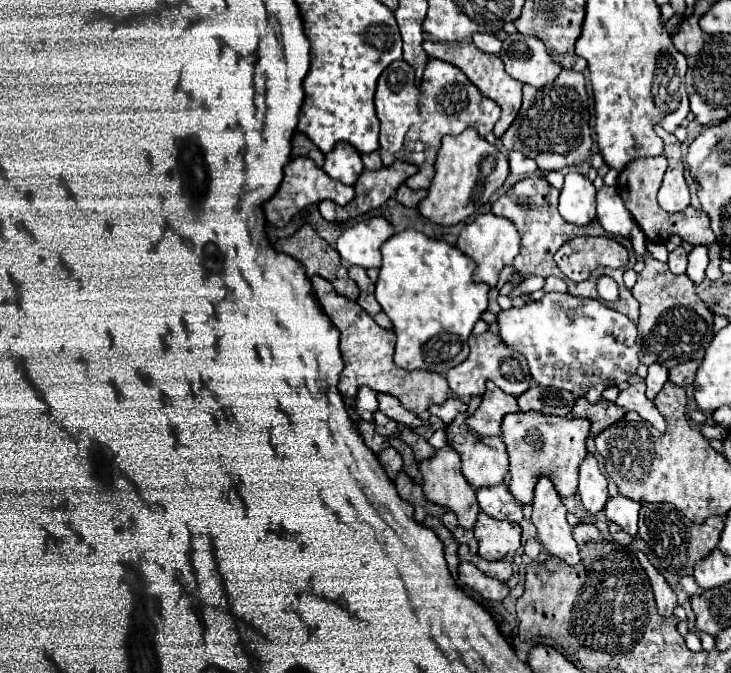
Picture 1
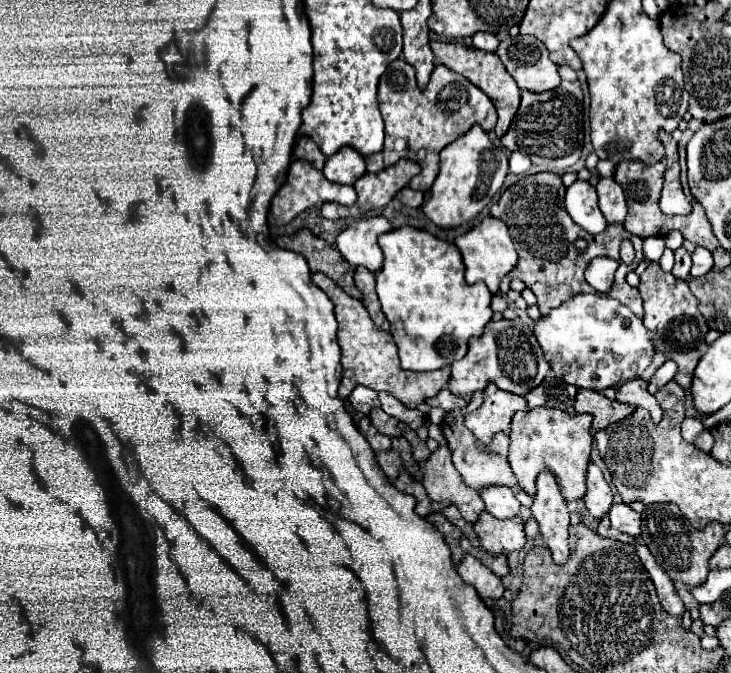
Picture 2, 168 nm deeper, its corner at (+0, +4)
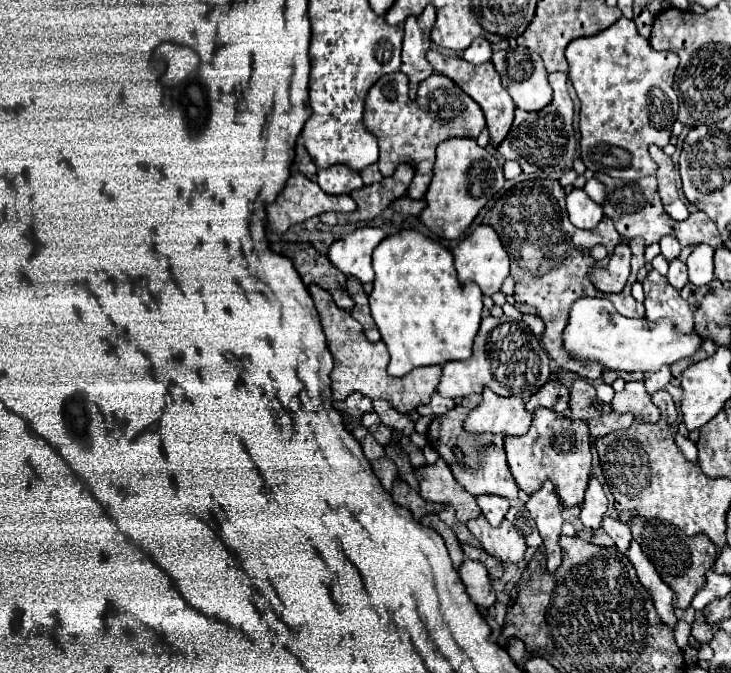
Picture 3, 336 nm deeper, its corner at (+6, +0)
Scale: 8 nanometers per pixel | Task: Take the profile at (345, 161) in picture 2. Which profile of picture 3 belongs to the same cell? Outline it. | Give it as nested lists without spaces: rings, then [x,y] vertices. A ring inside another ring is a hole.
[[[331,165],[327,169],[319,169],[317,175],[319,175],[317,183],[321,185],[321,189],[331,195],[351,193],[363,187],[359,171],[353,171],[351,167],[345,167],[345,165]]]

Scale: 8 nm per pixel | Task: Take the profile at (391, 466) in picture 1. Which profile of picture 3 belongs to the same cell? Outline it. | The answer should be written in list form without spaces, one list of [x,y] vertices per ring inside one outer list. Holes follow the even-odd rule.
[[[381,457],[381,459],[377,459],[377,461],[371,461],[371,465],[373,465],[373,471],[375,471],[375,475],[379,477],[381,485],[383,485],[387,491],[391,491],[391,485],[393,485],[393,481],[397,479],[397,467],[395,467],[395,463],[393,463],[391,459],[387,459],[387,457]]]

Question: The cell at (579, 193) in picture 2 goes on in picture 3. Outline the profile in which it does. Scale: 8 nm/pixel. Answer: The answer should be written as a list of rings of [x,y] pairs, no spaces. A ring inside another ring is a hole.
[[[573,189],[567,195],[567,213],[575,227],[593,229],[603,219],[603,209],[595,201],[591,201],[583,189]]]

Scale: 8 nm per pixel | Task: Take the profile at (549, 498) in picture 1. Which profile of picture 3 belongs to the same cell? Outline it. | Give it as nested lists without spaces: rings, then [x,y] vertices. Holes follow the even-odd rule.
[[[545,481],[543,487],[529,497],[525,507],[529,509],[531,517],[537,523],[537,529],[543,537],[545,555],[547,555],[547,569],[553,573],[561,565],[559,537],[561,537],[563,526],[561,505],[559,505],[559,497],[555,495],[553,485],[549,481]]]

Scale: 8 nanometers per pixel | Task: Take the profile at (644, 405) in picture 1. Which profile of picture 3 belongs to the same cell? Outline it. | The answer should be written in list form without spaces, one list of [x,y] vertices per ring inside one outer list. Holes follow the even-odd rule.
[[[631,381],[621,393],[615,393],[611,407],[615,413],[633,413],[645,423],[657,423],[659,409],[653,405],[649,393],[643,387],[643,381]]]

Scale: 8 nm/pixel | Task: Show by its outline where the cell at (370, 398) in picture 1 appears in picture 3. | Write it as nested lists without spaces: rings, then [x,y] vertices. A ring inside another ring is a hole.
[[[351,393],[347,399],[343,401],[337,401],[335,403],[335,409],[337,411],[343,411],[351,417],[361,417],[363,413],[369,413],[373,411],[373,401],[361,393]]]

